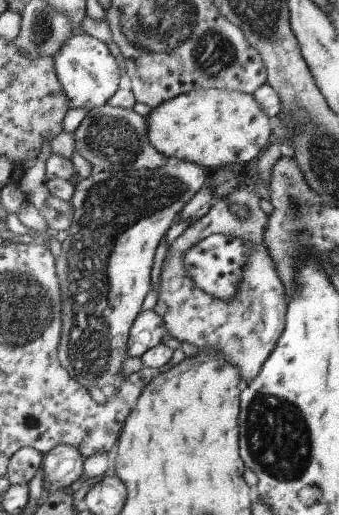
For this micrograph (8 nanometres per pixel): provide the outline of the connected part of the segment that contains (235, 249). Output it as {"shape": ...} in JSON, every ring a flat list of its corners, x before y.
{"shape":[[210,234,184,252,184,271,199,290,212,297,229,300,236,295,237,285,242,283,241,267,245,266,251,249,251,242,242,237]]}

